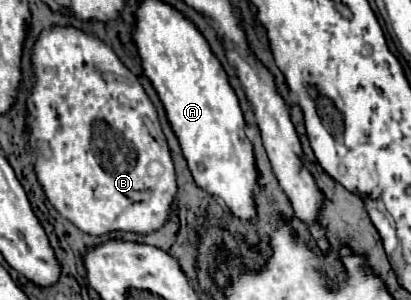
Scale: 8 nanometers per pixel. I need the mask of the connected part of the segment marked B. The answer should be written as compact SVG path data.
M55 24L55 26L41 30L41 34L37 36L37 40L31 48L31 64L33 64L33 74L35 74L35 90L31 92L35 98L35 112L27 114L29 150L33 150L33 160L35 160L33 166L35 166L37 180L41 182L45 196L49 198L53 208L63 218L69 218L79 230L93 234L93 236L101 236L101 234L111 232L111 230L129 230L129 232L147 234L147 232L161 228L165 224L171 208L175 208L175 192L177 192L175 168L171 162L167 140L165 140L161 126L159 126L159 120L157 120L155 106L147 98L147 94L141 88L141 84L137 82L137 78L129 72L129 68L125 68L125 64L117 58L117 54L101 38L97 38L95 34L89 34L81 28L75 28L71 24L65 24L65 26Z

